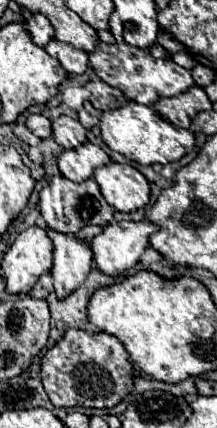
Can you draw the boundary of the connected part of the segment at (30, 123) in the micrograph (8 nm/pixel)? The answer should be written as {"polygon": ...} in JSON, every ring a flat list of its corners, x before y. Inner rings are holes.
{"polygon":[[39,113,29,115,27,121,25,121,25,125,27,125,27,129,29,129,33,135,37,135,39,139,49,139,49,137,51,137,51,121,49,121,47,117,39,115]]}

